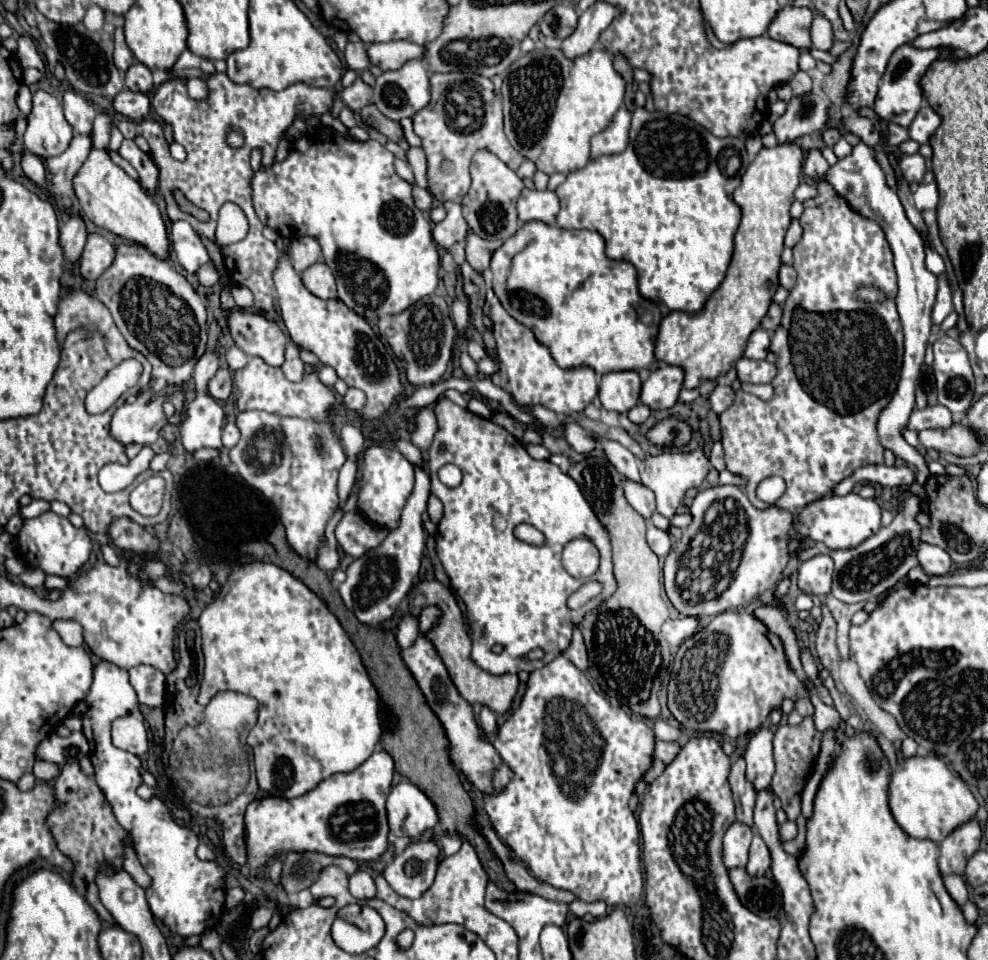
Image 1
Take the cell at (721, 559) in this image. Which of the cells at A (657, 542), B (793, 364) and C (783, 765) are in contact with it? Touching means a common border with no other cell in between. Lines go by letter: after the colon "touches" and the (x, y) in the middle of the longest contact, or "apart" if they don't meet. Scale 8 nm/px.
A: touches (669, 552)
B: touches (768, 507)
C: apart

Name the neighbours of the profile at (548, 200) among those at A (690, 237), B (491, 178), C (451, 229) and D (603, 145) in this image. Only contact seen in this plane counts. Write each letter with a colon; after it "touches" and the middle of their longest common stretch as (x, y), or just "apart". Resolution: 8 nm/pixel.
A: touches (558, 204)
B: touches (516, 206)
C: apart
D: apart

